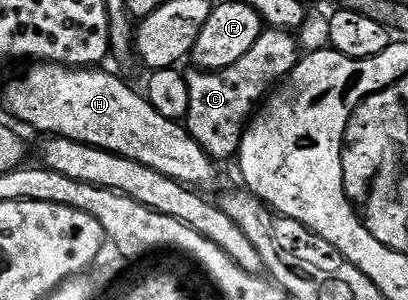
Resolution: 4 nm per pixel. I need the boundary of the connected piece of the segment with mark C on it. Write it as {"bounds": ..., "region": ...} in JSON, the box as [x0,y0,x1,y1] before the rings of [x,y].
{"bounds":[186,28,302,162],"region":[[[268,28],[261,32],[258,42],[254,42],[238,62],[234,62],[234,66],[226,66],[217,72],[192,70],[187,73],[190,110],[186,127],[198,146],[202,146],[213,160],[223,162],[239,153],[240,139],[244,137],[245,127],[258,105],[295,70],[302,59],[296,38],[293,33],[283,32],[280,28]]]}

